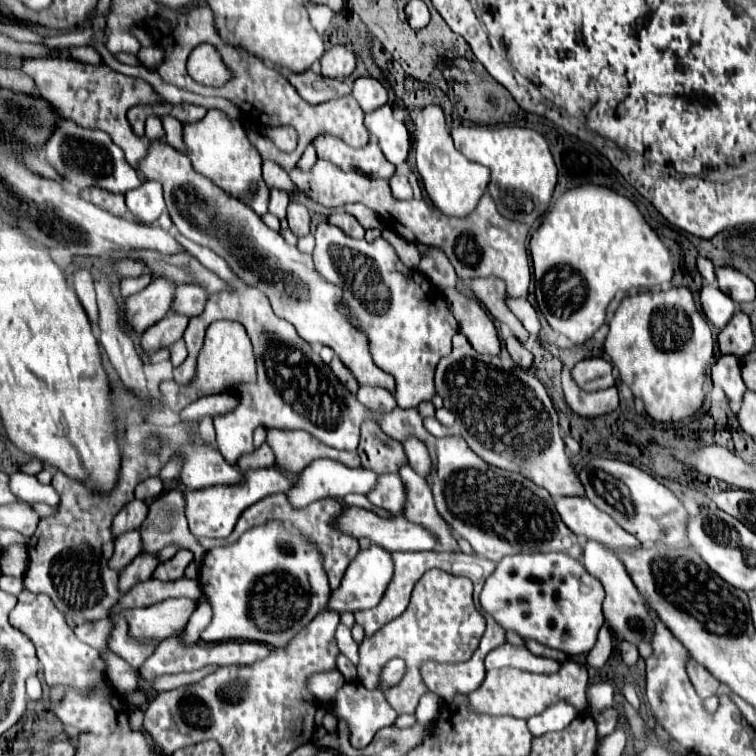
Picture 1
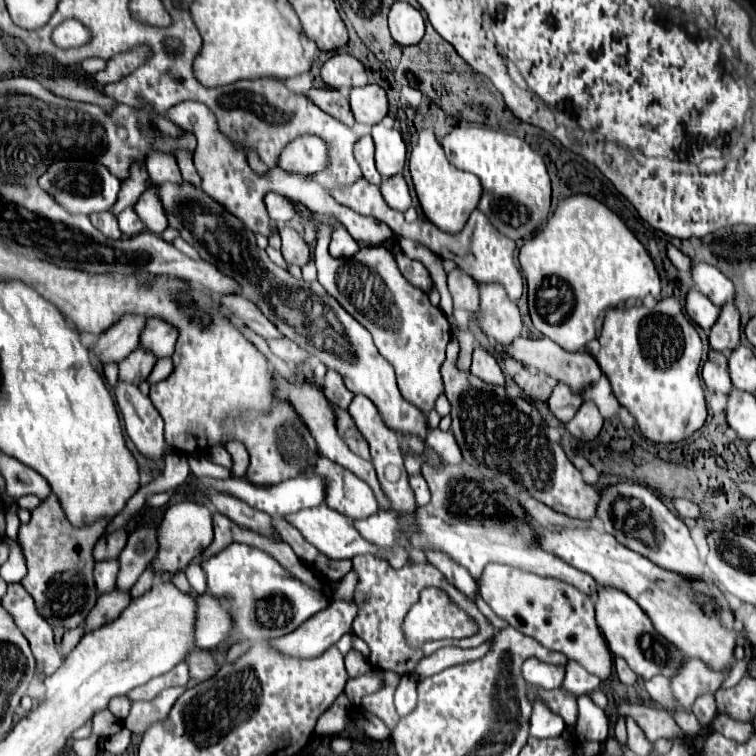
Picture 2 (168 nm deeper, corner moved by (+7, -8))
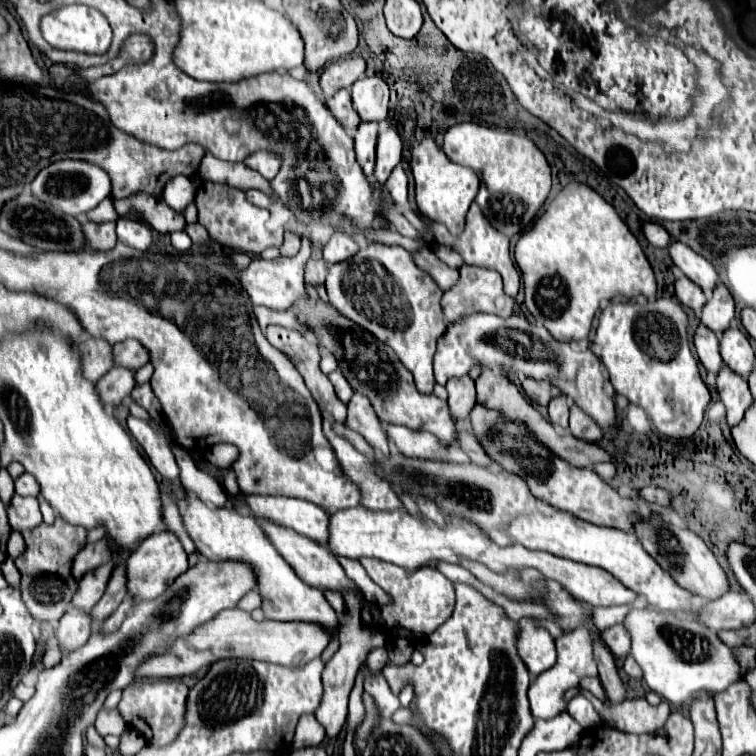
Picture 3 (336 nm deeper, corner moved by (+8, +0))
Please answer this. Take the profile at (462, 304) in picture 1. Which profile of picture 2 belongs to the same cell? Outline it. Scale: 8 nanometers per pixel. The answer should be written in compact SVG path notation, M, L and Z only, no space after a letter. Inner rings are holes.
M478 344L474 348L474 354L472 354L472 374L478 376L480 380L484 382L494 382L494 384L504 384L504 376L502 376L502 370L496 362L496 358L488 352L488 348L484 348L482 344Z

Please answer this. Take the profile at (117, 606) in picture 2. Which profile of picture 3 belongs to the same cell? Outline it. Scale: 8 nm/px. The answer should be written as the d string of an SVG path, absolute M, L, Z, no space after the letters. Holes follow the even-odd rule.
M67 608L65 616L59 620L59 628L55 630L57 642L63 652L71 652L73 648L81 648L85 640L89 640L89 626L91 626L91 616L77 610L77 608Z

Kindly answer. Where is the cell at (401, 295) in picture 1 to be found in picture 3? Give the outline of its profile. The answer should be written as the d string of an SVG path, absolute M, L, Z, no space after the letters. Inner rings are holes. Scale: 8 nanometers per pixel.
M371 242L361 248L353 258L331 264L327 276L329 302L337 312L349 316L355 324L361 324L367 332L373 332L383 344L391 346L397 358L413 372L419 392L431 394L435 386L433 378L433 354L437 336L445 332L441 296L443 290L435 284L427 272L419 270L409 252L401 246L385 246Z

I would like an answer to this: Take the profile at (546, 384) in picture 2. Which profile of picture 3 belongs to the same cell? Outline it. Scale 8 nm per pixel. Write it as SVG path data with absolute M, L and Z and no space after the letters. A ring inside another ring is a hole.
M527 380L523 388L525 388L525 392L529 394L529 398L531 398L533 402L539 402L541 406L547 406L547 402L553 398L553 394L555 394L555 396L559 396L559 394L561 394L561 390L553 388L549 382L535 382L535 380Z

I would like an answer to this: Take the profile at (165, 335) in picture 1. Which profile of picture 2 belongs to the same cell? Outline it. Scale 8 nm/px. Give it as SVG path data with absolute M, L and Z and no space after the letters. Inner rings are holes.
M138 346L134 352L130 352L122 362L120 362L120 378L128 380L132 384L140 384L146 380L156 364L156 356L148 350Z

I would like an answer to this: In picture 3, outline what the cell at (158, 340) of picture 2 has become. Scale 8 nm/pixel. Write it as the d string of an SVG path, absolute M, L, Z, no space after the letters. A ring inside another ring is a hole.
M125 340L113 346L113 360L115 366L137 370L149 362L149 354L137 340Z

